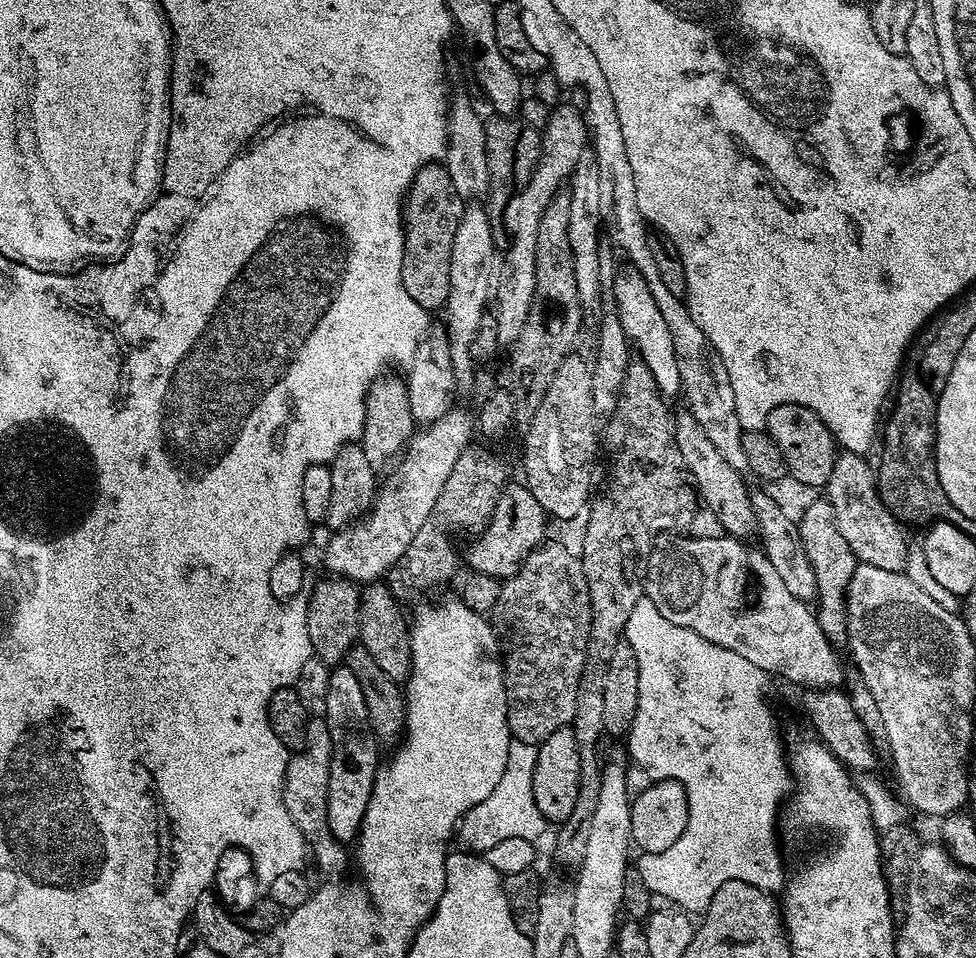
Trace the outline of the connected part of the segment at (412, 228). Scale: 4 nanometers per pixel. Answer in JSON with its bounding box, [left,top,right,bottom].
[402,162,466,310]

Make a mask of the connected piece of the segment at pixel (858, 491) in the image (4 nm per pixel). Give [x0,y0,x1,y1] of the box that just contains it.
[826,451,910,572]

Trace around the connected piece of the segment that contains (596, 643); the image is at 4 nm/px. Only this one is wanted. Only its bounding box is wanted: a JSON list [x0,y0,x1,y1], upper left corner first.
[556,362,698,865]

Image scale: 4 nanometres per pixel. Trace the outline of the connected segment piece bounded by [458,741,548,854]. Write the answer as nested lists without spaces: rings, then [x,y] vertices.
[[[520,741],[512,742],[510,750],[507,752],[506,769],[503,770],[498,785],[495,786],[489,797],[484,798],[478,806],[468,811],[460,823],[458,838],[459,840],[461,838],[466,847],[479,854],[485,854],[490,848],[508,838],[520,837],[531,842],[537,841],[536,838],[542,835],[545,829],[547,830],[547,820],[542,818],[533,796],[534,763],[537,762],[536,749],[535,745]]]

